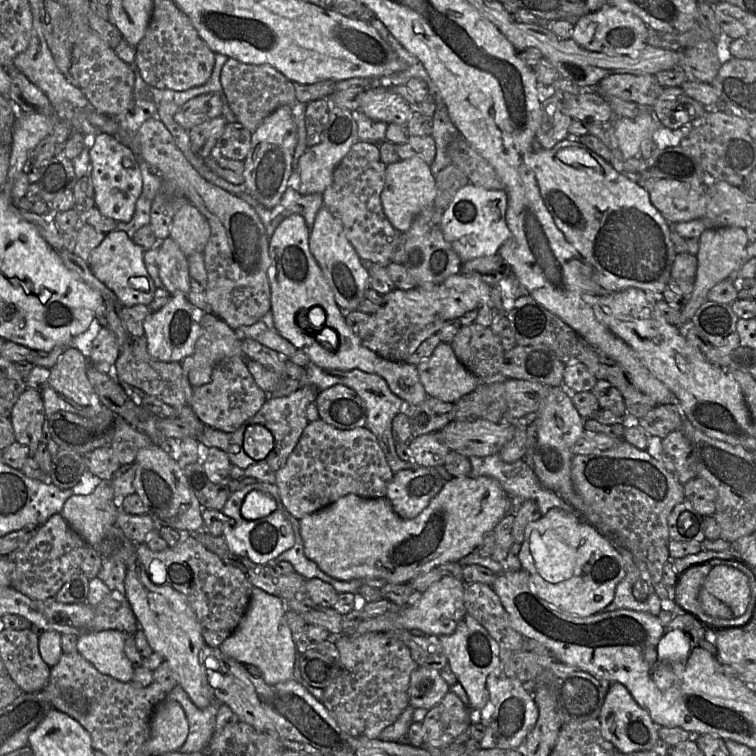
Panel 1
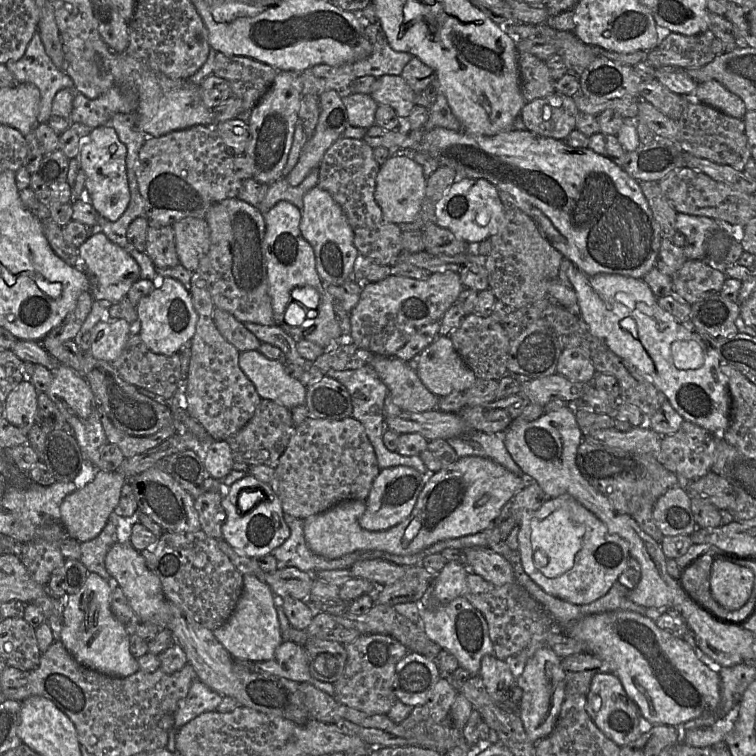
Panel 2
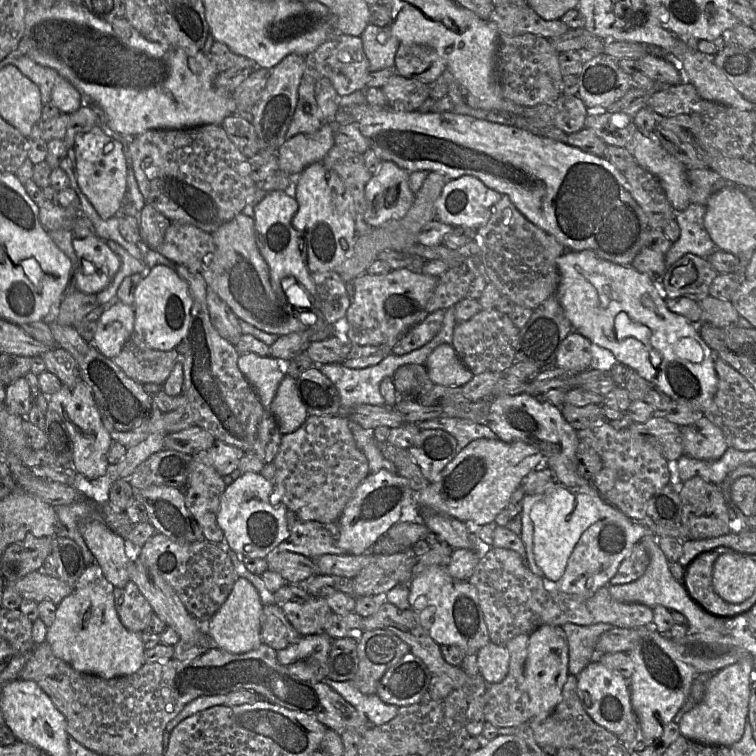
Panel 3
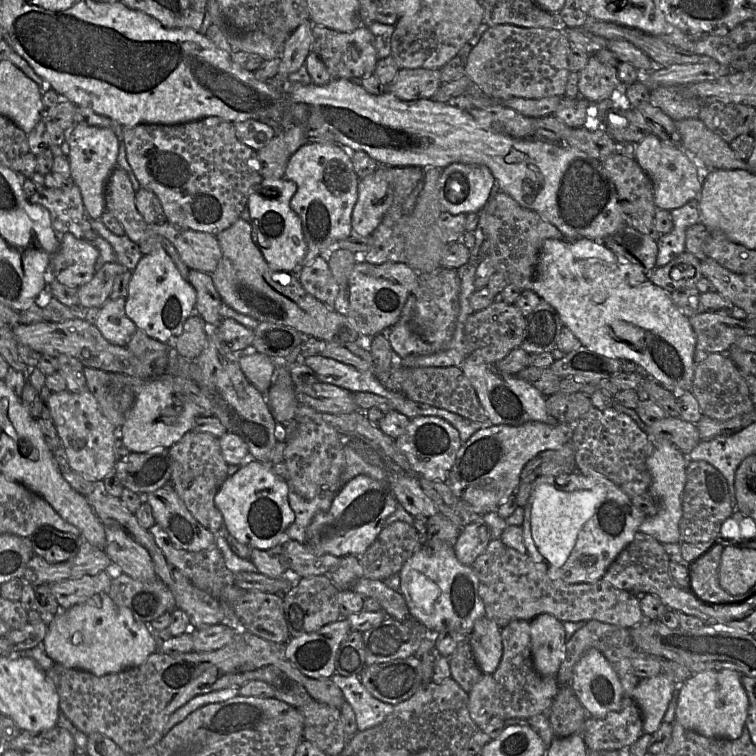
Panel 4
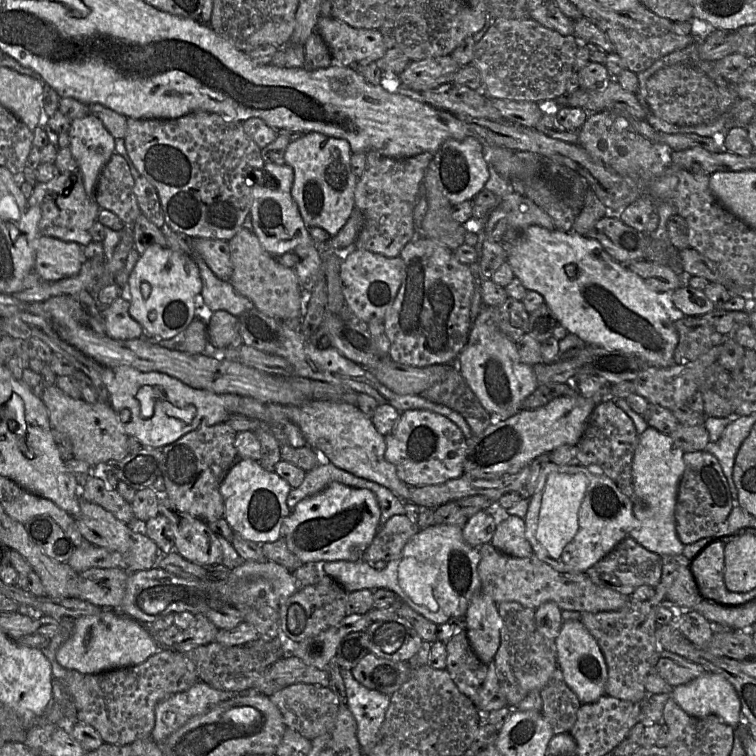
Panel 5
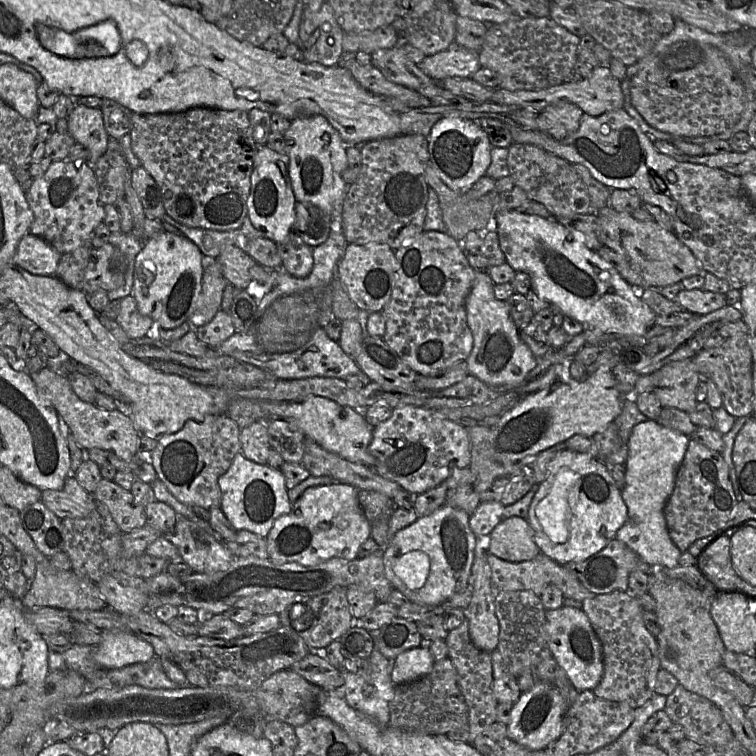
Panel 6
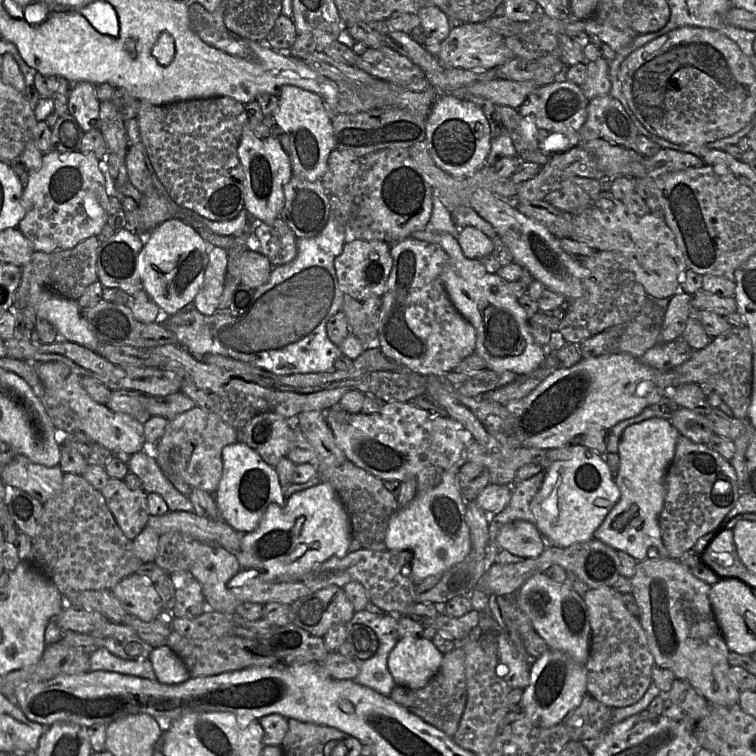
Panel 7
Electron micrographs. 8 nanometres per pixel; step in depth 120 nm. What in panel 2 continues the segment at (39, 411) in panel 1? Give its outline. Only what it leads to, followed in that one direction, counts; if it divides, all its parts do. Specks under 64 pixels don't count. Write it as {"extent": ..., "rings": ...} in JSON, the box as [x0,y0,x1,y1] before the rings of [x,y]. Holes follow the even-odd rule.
{"extent":[3,380,38,434],"rings":[[[22,380],[8,394],[3,405],[3,417],[27,434],[35,423],[38,391],[28,380]]]}

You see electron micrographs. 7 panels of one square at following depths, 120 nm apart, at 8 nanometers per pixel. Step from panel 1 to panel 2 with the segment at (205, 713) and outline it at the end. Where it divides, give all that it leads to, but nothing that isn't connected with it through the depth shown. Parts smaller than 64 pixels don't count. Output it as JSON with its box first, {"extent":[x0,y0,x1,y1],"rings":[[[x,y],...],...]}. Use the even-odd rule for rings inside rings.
{"extent":[167,679,222,752],"rings":[[[195,679],[174,714],[173,728],[168,731],[167,750],[176,752],[176,734],[182,726],[205,712],[216,711],[222,700],[220,693]]]}

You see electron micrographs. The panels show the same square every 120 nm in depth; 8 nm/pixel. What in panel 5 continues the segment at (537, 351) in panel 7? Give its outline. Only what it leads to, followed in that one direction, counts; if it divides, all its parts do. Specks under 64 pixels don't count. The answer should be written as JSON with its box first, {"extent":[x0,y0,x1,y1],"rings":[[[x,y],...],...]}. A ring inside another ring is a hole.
{"extent":[457,306,539,420],"rings":[[[483,306],[473,322],[468,341],[458,356],[457,368],[494,420],[504,420],[522,409],[523,401],[539,385],[533,366],[521,362],[517,345],[495,325],[492,311]]]}

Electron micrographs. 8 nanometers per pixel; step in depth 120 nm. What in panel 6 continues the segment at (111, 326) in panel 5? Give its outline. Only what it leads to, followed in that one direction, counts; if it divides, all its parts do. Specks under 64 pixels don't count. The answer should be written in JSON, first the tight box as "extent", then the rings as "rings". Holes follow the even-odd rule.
{"extent":[115,294,157,339],"rings":[[[131,294],[121,299],[120,311],[115,320],[132,339],[142,338],[149,330],[152,332],[157,328],[150,317],[138,311],[136,300]]]}

